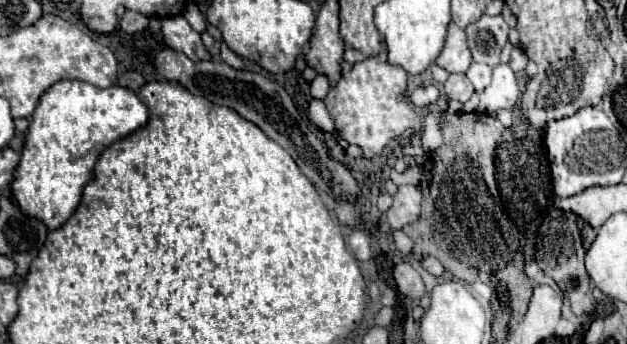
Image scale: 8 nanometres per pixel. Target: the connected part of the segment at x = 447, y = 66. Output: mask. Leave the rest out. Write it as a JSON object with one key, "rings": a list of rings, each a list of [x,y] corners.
{"rings":[[[449,23],[443,51],[435,63],[449,73],[465,73],[469,69],[469,65],[473,63],[469,47],[467,47],[465,31],[461,27],[457,27],[455,23]]]}

